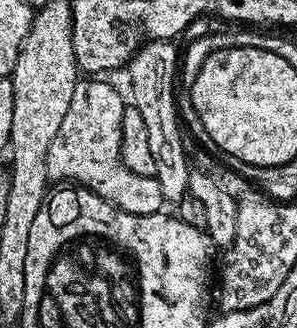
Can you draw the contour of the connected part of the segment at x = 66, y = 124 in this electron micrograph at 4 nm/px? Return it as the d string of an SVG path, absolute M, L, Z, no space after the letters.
M87 77L73 89L73 101L69 101L69 113L65 113L65 121L61 121L61 129L57 129L53 145L49 145L48 180L66 181L71 185L88 187L90 191L97 193L97 197L109 201L125 213L158 215L165 207L161 185L155 178L141 176L126 168L125 161L121 157L121 117L125 99L119 96L119 91L113 84L106 83L105 80L103 77Z

